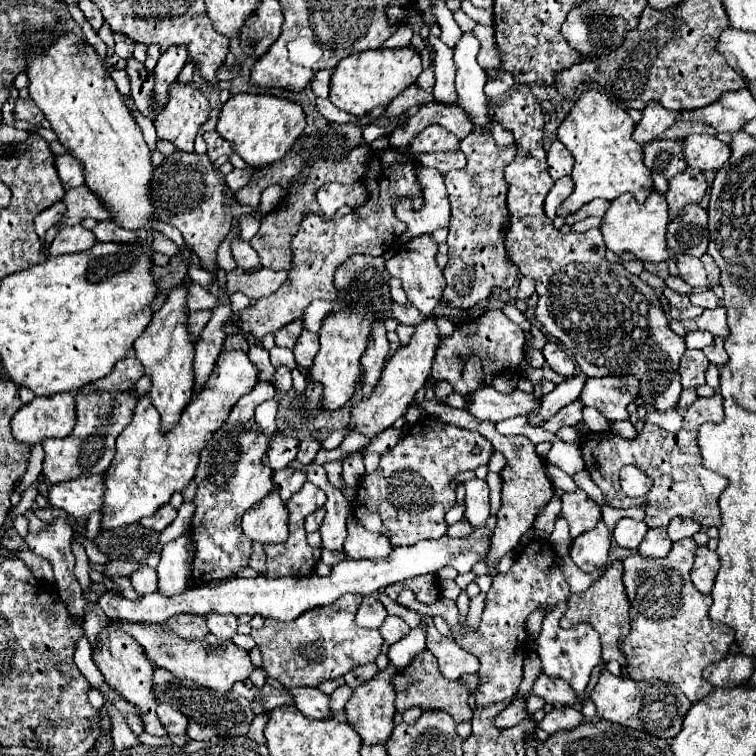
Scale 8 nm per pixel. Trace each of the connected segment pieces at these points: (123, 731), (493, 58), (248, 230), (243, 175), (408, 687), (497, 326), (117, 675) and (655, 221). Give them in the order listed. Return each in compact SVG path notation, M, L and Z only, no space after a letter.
M105 699L102 707L103 713L111 717L111 723L113 723L113 729L111 729L111 735L113 735L113 743L115 743L115 749L127 749L137 745L137 737L131 733L131 729L127 727L127 721L125 717L115 709L115 705Z
M477 25L473 35L479 39L479 55L477 61L479 65L487 71L487 69L497 69L501 65L499 59L499 51L497 51L497 43L495 43L495 35L493 35L493 27L485 27L485 25Z
M243 215L240 217L241 239L250 241L259 230L261 221L251 215Z
M233 169L231 173L225 175L225 183L229 189L233 191L239 191L241 187L245 187L249 183L249 171L239 171L239 169Z
M421 651L413 657L413 661L397 671L393 675L393 687L395 687L395 709L399 713L403 713L405 709L411 707L419 707L421 711L445 711L453 717L455 723L463 723L463 721L471 721L473 711L467 705L467 697L469 697L469 687L461 681L449 681L445 679L439 671L437 671L437 659L431 651Z
M487 311L483 313L479 319L471 319L465 321L449 339L443 339L441 345L437 347L437 355L435 355L435 363L433 363L433 371L431 377L435 381L443 381L447 379L455 391L461 393L469 393L469 391L477 391L479 387L491 385L491 379L507 369L515 369L519 371L519 363L523 361L523 331L519 325L515 325L511 319L507 319L501 311Z
M111 621L101 633L99 633L99 641L101 647L93 653L93 661L99 667L99 671L105 677L105 683L115 689L127 703L137 707L137 713L141 717L143 723L143 731L155 737L165 737L167 731L163 729L161 721L155 715L155 707L157 707L157 699L153 695L153 665L149 663L149 659L145 659L141 645L137 645L137 641L127 635L125 631L121 631L117 621Z
M653 191L645 203L637 203L633 199L633 195L621 195L619 199L615 199L609 205L599 229L603 233L605 247L609 251L613 251L615 255L623 255L625 251L629 251L639 261L659 263L659 261L667 261L669 259L667 241L665 241L667 221L669 221L669 217L667 217L665 197L659 195L657 191Z

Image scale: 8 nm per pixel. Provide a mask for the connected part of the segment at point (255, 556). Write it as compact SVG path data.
M253 543L253 553L249 559L249 567L253 567L259 573L265 571L265 553L261 553L261 549L263 549L261 543Z

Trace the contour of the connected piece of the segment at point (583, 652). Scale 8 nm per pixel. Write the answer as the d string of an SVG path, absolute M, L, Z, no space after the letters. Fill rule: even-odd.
M547 615L545 617L541 635L533 643L533 651L541 659L543 673L553 675L553 677L561 677L573 687L575 693L583 693L587 683L589 683L591 669L601 661L599 635L587 623L581 623L581 625L571 627L571 629L561 629L559 627L559 617L561 615Z

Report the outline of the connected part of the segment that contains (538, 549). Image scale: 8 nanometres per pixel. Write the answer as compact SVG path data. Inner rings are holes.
M533 541L529 547L525 547L519 557L515 559L513 567L507 573L497 573L493 577L491 589L487 593L487 603L481 619L481 627L477 633L469 631L459 633L459 611L455 601L451 599L437 599L433 605L415 603L409 609L415 610L421 615L437 617L441 615L449 627L453 639L469 653L473 653L481 661L479 669L479 685L475 689L475 701L503 701L517 693L517 685L523 679L523 659L527 655L527 629L525 621L527 617L537 609L545 607L551 611L559 601L569 597L569 589L565 583L565 577L557 565L555 553L547 543Z

